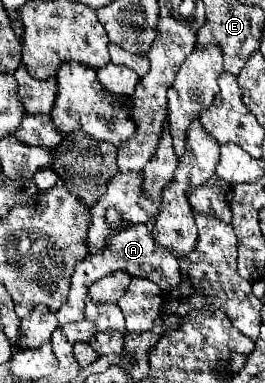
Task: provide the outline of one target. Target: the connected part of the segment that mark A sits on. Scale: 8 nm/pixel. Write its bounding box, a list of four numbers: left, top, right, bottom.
[56,225,178,327]

